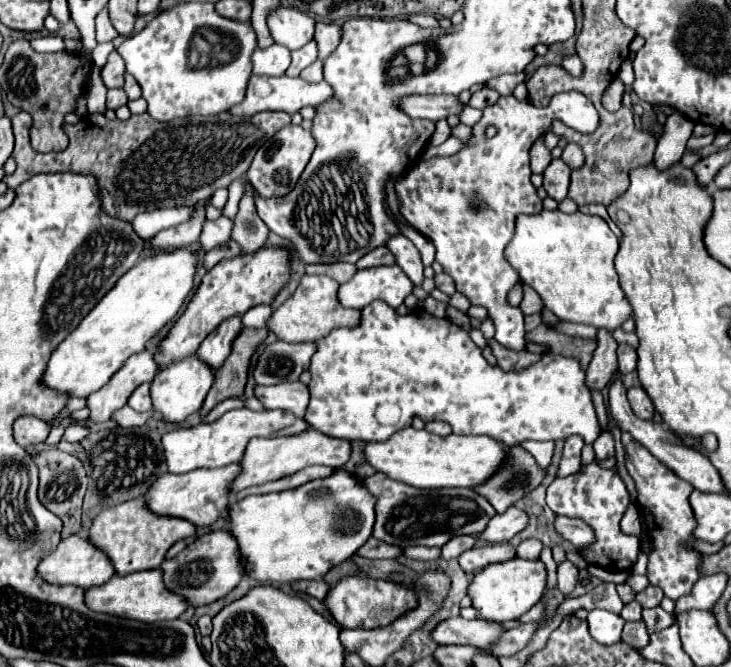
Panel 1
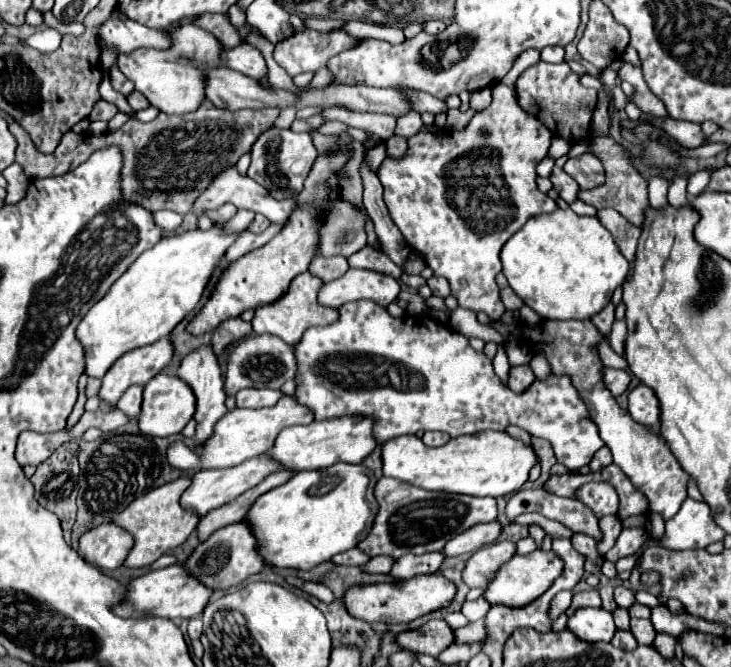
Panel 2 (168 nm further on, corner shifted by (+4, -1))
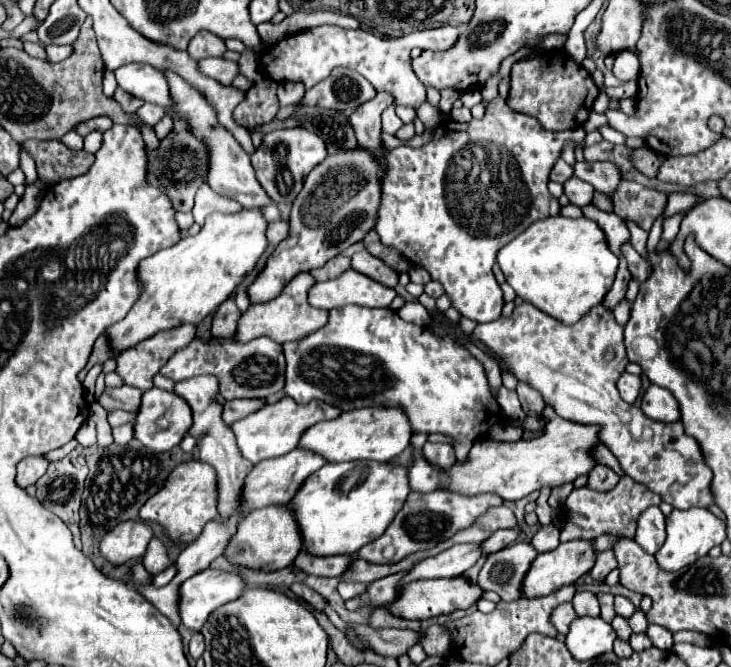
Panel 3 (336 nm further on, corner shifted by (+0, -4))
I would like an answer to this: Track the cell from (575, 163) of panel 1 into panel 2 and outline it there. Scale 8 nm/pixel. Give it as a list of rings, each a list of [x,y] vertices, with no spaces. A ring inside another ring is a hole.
[[[583,153],[579,157],[569,157],[565,167],[565,173],[569,173],[581,189],[593,189],[605,181],[605,171],[601,161],[593,153]]]

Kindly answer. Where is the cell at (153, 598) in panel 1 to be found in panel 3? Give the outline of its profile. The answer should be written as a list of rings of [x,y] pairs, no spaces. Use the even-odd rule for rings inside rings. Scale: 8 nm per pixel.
[[[205,570],[195,574],[181,586],[179,612],[183,624],[199,632],[213,610],[237,600],[245,590],[247,582],[237,572]]]

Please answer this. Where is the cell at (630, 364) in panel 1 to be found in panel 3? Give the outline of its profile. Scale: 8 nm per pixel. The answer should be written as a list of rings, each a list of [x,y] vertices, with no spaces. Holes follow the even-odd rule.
[[[623,298],[623,300],[613,308],[615,320],[617,320],[621,326],[627,324],[627,320],[629,320],[629,312],[631,312],[631,302],[627,302],[627,298]]]

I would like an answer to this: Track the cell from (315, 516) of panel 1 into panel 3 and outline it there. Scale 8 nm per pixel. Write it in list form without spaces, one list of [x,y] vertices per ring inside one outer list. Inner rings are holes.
[[[339,462],[339,464],[325,464],[321,470],[317,470],[313,476],[307,478],[307,482],[299,488],[295,498],[291,500],[291,506],[295,508],[297,522],[303,536],[303,548],[315,556],[331,556],[331,554],[355,554],[361,546],[377,540],[381,532],[393,522],[393,516],[403,508],[411,488],[407,482],[407,468],[405,466],[393,466],[389,462]]]

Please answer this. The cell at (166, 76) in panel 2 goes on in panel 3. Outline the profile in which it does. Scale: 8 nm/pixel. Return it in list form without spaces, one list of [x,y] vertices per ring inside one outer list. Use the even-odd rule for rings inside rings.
[[[135,62],[113,70],[113,74],[117,78],[117,84],[131,96],[137,96],[145,102],[153,102],[167,110],[171,108],[167,80],[157,68]]]

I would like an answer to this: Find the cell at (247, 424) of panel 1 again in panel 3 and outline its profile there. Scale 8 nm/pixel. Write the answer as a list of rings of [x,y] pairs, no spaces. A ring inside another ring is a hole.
[[[283,396],[283,400],[237,420],[231,428],[233,428],[233,434],[237,438],[237,446],[239,446],[241,454],[249,462],[257,464],[265,458],[277,458],[277,456],[289,454],[291,450],[297,448],[301,434],[309,426],[323,422],[323,420],[333,420],[339,414],[341,414],[341,408],[333,408],[333,404],[321,404],[321,400],[311,400],[309,404],[297,404],[293,398]]]

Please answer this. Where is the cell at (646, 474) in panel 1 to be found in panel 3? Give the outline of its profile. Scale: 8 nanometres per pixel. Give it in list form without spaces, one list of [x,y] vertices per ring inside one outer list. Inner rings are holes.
[[[523,302],[515,306],[509,318],[501,316],[493,322],[477,324],[471,336],[477,338],[509,374],[535,388],[545,404],[555,408],[561,418],[579,424],[599,424],[603,428],[605,446],[617,456],[623,472],[657,492],[663,502],[679,510],[715,504],[709,488],[713,474],[705,458],[701,458],[701,446],[685,434],[683,424],[651,420],[641,408],[621,400],[615,384],[625,372],[629,358],[623,342],[623,326],[615,322],[613,312],[605,308],[603,302],[591,308],[573,326]]]

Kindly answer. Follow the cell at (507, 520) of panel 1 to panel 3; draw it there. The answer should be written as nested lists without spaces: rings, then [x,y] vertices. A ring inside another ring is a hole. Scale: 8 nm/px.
[[[455,544],[449,550],[443,550],[437,556],[429,556],[425,560],[419,560],[419,564],[413,564],[411,570],[399,580],[397,594],[401,588],[413,580],[423,578],[455,578],[467,572],[477,560],[481,558],[481,548],[477,544]]]

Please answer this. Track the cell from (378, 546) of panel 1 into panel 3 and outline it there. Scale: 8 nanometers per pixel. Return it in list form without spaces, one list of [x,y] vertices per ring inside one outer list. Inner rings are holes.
[[[301,552],[297,558],[295,558],[295,566],[307,574],[313,574],[313,576],[341,576],[347,566],[351,564],[353,556],[309,556],[309,552]]]

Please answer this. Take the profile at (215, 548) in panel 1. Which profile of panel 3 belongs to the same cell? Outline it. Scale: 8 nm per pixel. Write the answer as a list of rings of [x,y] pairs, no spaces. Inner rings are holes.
[[[291,504],[283,506],[269,506],[261,510],[249,512],[237,526],[235,536],[229,540],[225,548],[225,558],[233,564],[259,568],[259,570],[281,570],[291,566],[297,554],[301,552],[301,532],[297,530],[297,518]]]

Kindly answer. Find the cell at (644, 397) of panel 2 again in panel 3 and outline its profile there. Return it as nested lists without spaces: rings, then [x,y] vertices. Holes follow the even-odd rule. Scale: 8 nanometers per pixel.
[[[651,384],[647,392],[643,394],[641,410],[649,418],[659,420],[659,422],[677,422],[681,418],[679,402],[675,400],[675,396],[669,390],[655,386],[655,384]]]

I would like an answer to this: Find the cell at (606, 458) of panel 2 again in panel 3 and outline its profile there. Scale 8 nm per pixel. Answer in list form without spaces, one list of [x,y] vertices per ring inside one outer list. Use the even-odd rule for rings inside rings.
[[[597,464],[593,468],[593,472],[589,472],[589,480],[587,480],[587,486],[597,490],[597,492],[607,492],[609,488],[615,488],[617,486],[617,480],[619,476],[615,476],[615,472],[603,464]]]

